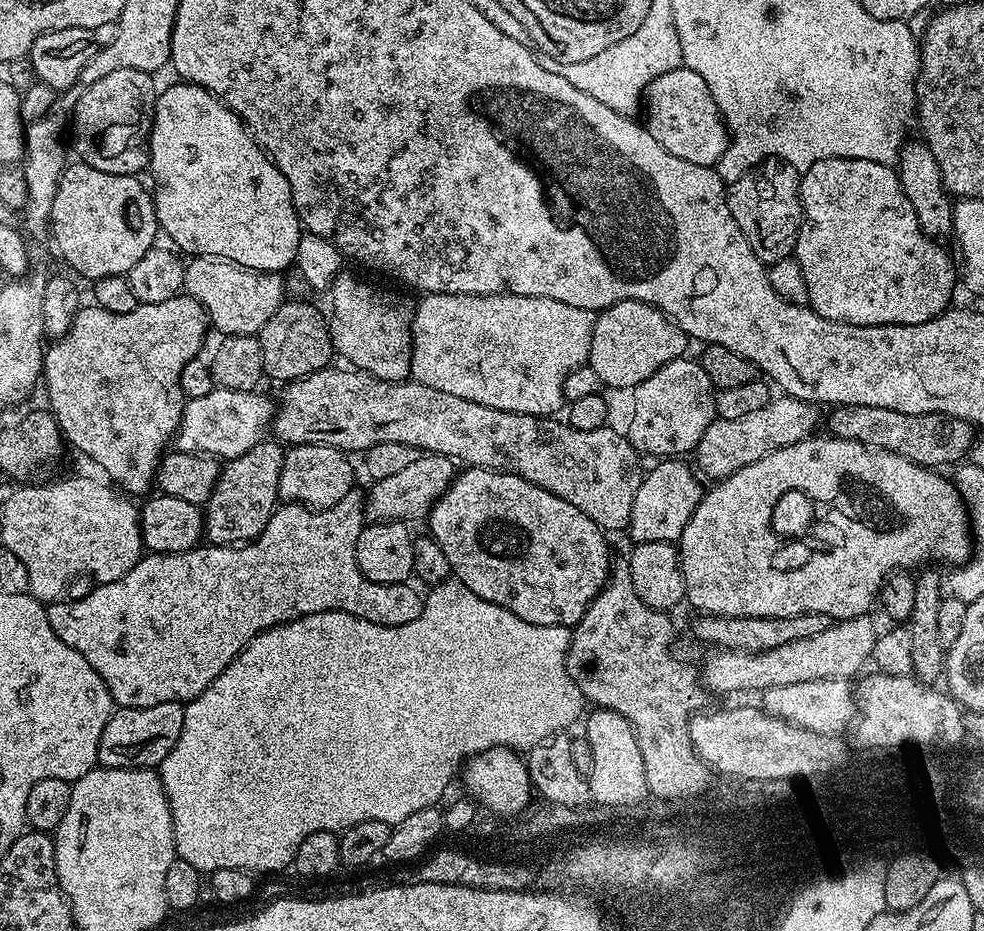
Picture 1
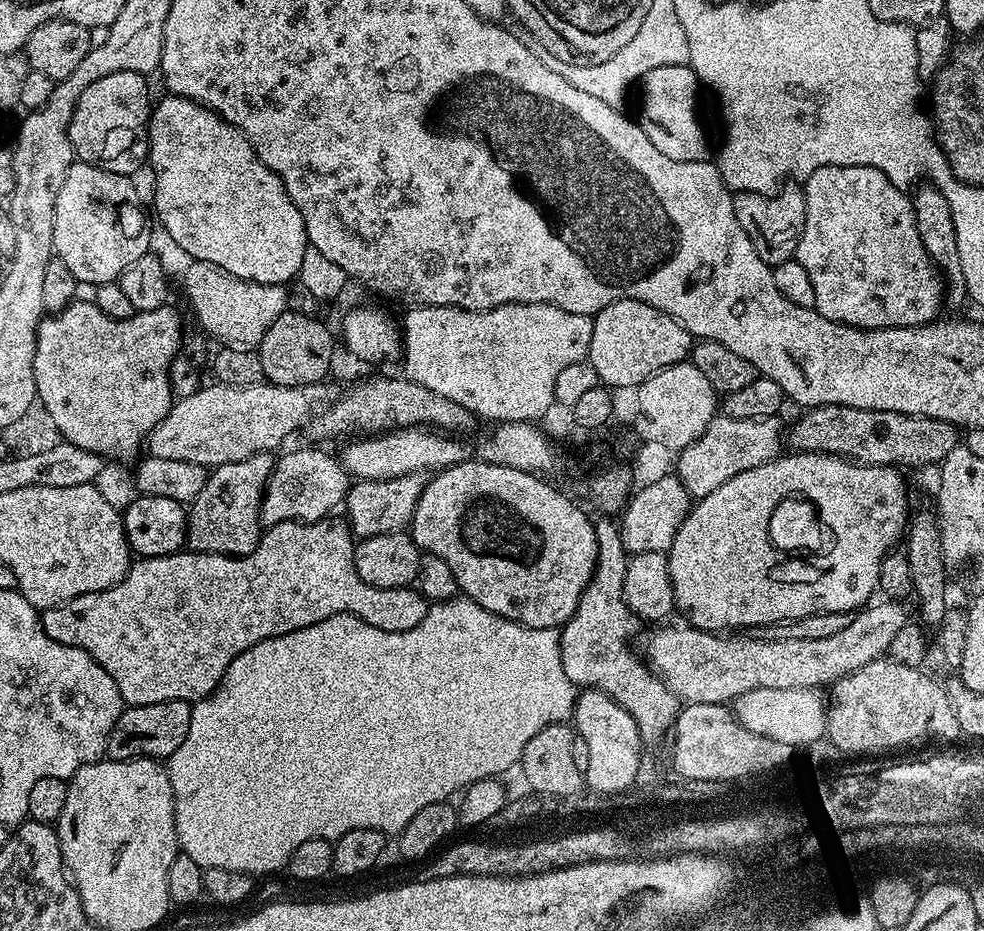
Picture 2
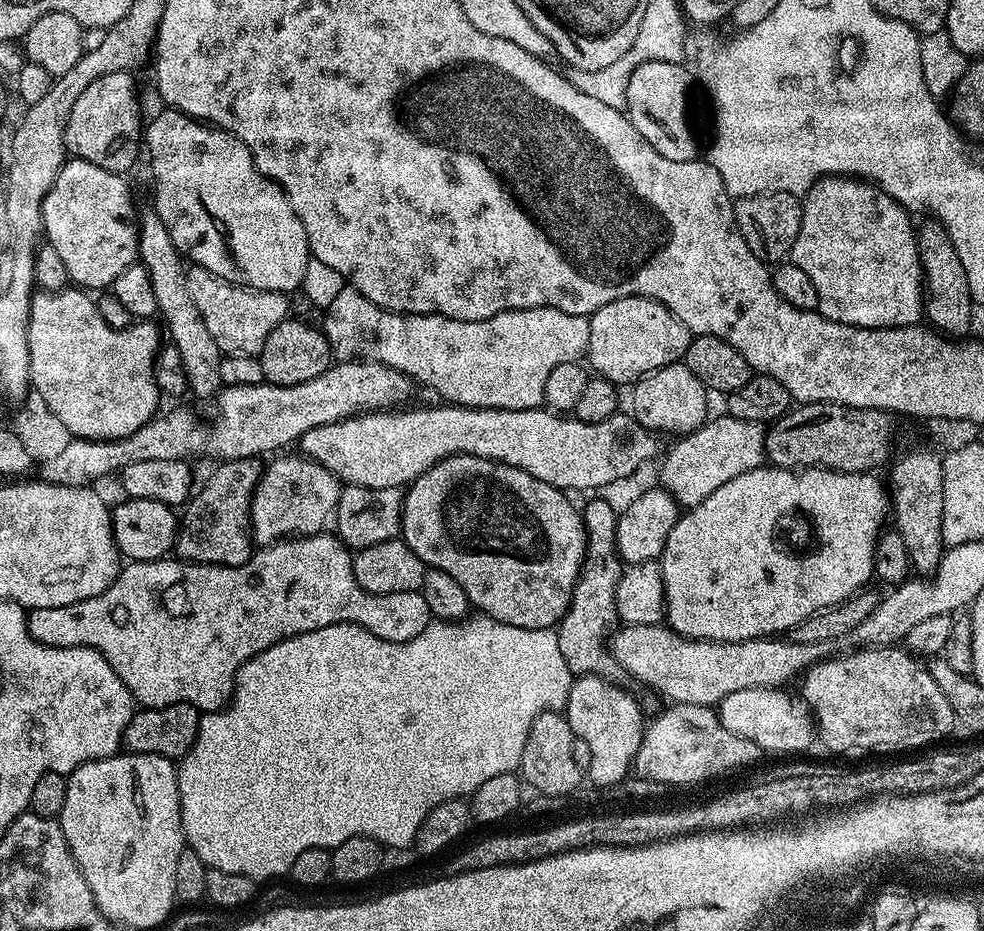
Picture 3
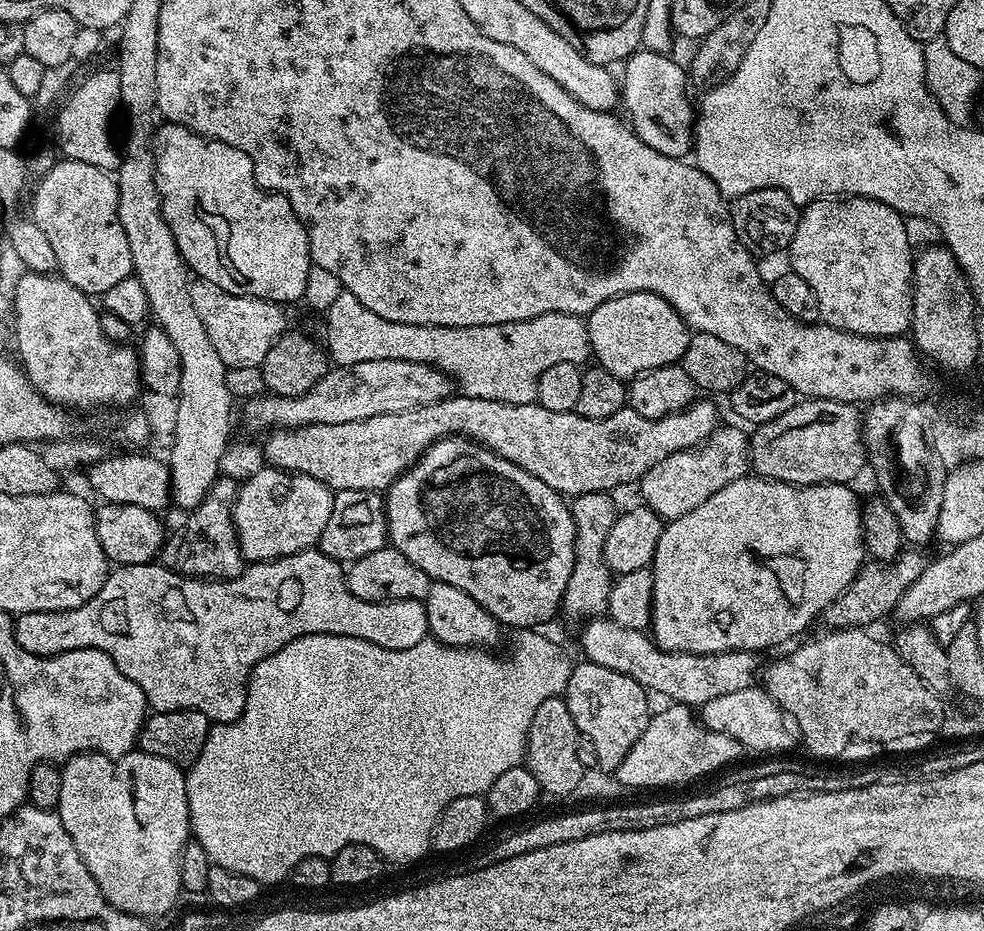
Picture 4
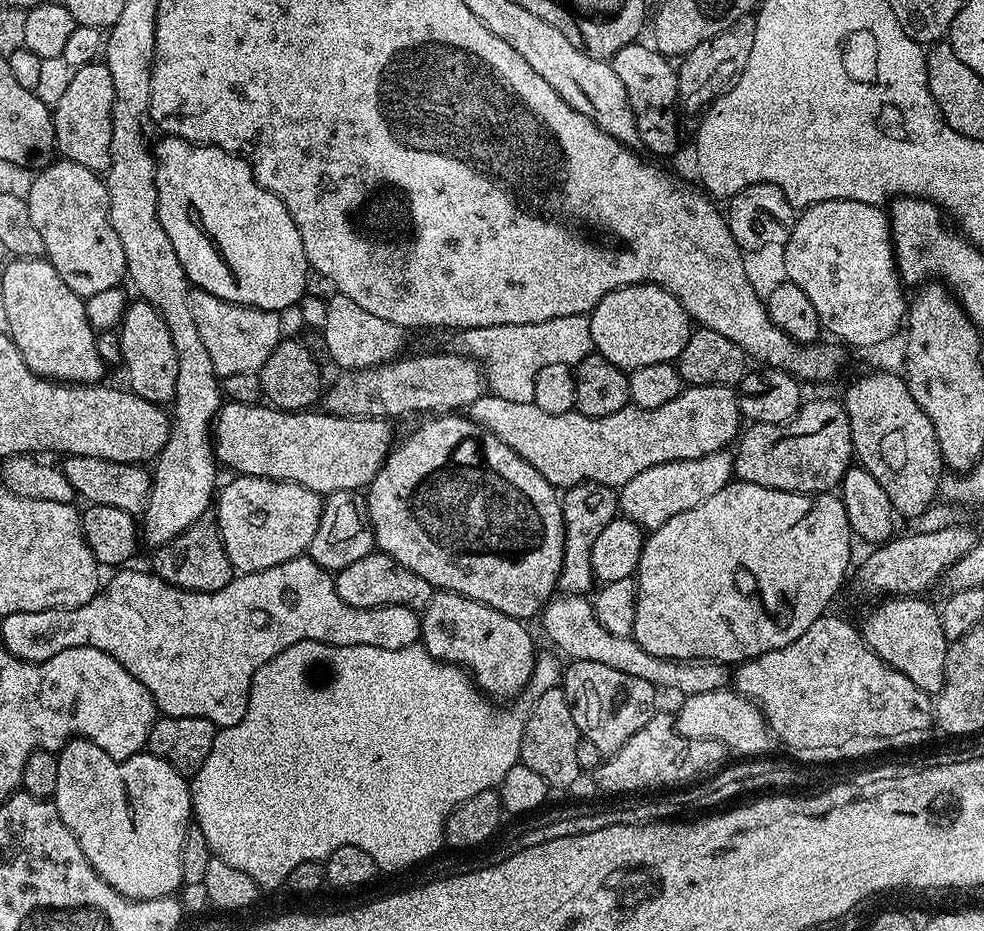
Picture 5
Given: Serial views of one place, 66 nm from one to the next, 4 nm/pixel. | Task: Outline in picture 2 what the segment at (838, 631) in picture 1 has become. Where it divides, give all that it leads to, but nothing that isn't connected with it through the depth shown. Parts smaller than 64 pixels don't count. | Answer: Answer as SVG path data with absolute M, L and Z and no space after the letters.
M887 598L881 599L881 601L881 604L872 602L859 609L859 611L853 615L850 626L846 626L846 630L841 630L838 634L831 635L830 638L782 638L781 640L765 638L765 640L754 640L750 637L753 635L750 634L717 634L715 632L703 632L701 628L693 628L691 626L683 626L684 628L664 628L668 626L660 626L657 627L660 629L648 640L648 656L646 655L646 660L652 671L663 680L664 685L689 704L728 704L729 702L735 701L737 696L746 694L750 690L762 690L763 688L769 688L770 690L798 690L799 688L819 689L821 687L820 684L831 686L835 684L836 681L841 680L842 677L849 676L854 670L858 670L870 662L881 659L881 657L887 653L888 646L894 638L894 634L898 634L898 630L902 630L902 626L909 623L910 616L908 616L907 610L904 609L905 605L901 603L901 601L889 600Z

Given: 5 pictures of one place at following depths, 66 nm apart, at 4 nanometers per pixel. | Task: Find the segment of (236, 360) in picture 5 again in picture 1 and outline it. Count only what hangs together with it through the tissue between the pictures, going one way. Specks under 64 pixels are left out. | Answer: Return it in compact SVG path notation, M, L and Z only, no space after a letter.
M194 256L184 266L184 292L208 311L215 331L224 336L256 336L285 302L284 278L278 272L255 272L217 256Z

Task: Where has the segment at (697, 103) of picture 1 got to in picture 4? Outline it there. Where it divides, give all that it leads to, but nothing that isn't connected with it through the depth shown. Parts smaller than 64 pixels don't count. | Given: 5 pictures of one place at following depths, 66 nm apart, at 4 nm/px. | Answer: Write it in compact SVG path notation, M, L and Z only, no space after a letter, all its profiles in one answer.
M637 50L623 61L622 108L624 104L632 131L638 138L642 138L642 142L646 142L646 146L650 146L650 150L658 150L658 154L678 160L687 157L694 148L694 100L692 104L691 98L688 97L690 76L685 65L683 68L682 65L675 64L672 58L671 55L662 52Z

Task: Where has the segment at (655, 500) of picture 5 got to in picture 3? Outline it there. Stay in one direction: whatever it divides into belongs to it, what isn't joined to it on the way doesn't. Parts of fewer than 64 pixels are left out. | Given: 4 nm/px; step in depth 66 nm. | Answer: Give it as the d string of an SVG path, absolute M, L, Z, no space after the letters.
M729 414L713 415L691 434L684 434L668 453L659 461L660 480L664 491L675 498L681 509L687 510L698 506L722 482L730 482L730 478L738 478L738 474L746 474L750 470L761 467L765 463L763 423L743 421L742 418Z

